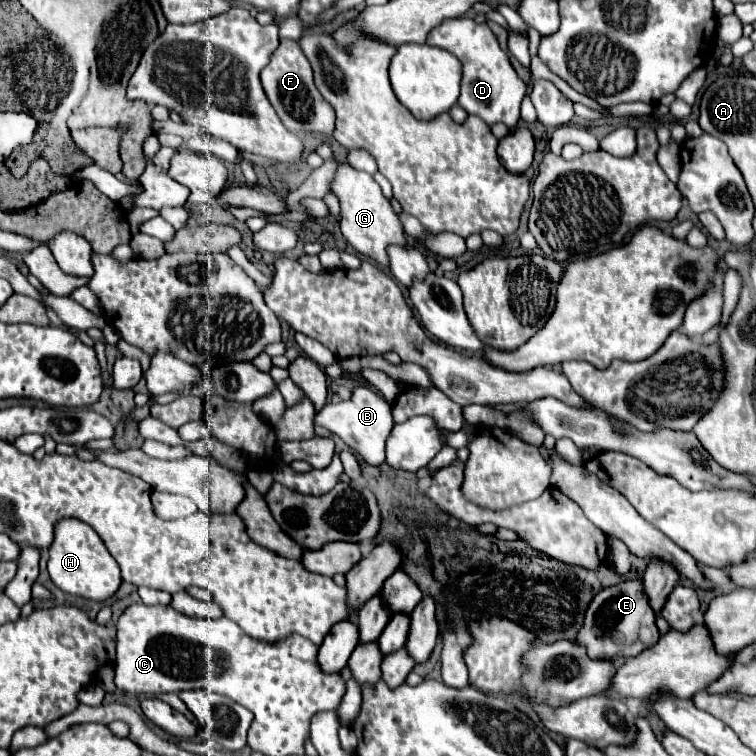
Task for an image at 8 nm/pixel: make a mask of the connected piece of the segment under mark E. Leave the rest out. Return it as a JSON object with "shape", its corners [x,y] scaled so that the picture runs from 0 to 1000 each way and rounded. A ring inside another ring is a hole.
{"shape":[[[840,761],[787,787],[774,811],[774,824],[763,840],[763,851],[776,858],[782,872],[840,869],[872,845],[866,816],[869,811],[856,798],[856,784],[851,782],[848,761]]]}

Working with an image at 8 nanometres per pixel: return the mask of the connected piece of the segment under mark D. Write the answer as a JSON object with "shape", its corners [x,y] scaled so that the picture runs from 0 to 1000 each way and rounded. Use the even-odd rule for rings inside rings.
{"shape":[[[589,25],[570,46],[565,49],[565,60],[589,65],[599,70],[612,86],[610,104],[610,128],[607,139],[620,149],[636,155],[644,165],[668,163],[679,171],[687,160],[687,139],[694,128],[694,107],[687,104],[681,91],[673,83],[671,70],[660,62],[655,46],[644,36],[644,30],[628,30],[626,25]]]}

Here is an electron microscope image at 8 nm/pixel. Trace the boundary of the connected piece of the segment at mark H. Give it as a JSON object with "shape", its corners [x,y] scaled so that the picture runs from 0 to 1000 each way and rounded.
{"shape":[[[89,684],[78,687],[73,692],[73,713],[65,724],[65,761],[67,769],[97,787],[123,792],[123,795],[139,795],[147,790],[157,774],[160,774],[160,758],[155,742],[147,737],[142,724],[136,721],[134,710],[120,702],[120,697],[104,687]]]}

